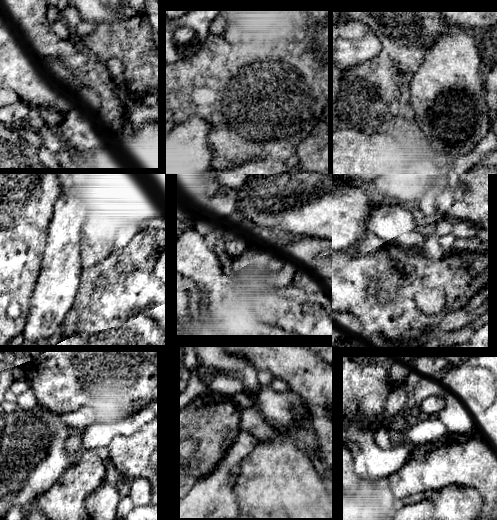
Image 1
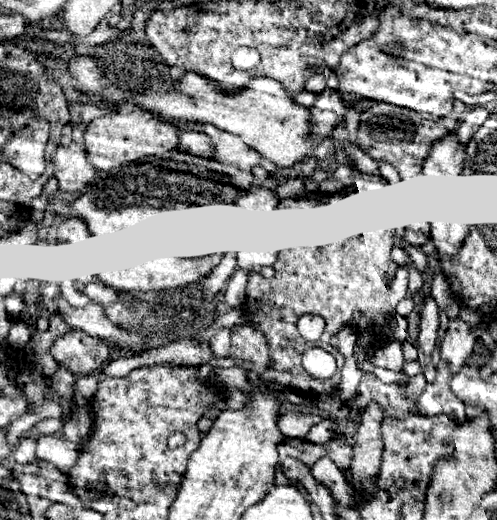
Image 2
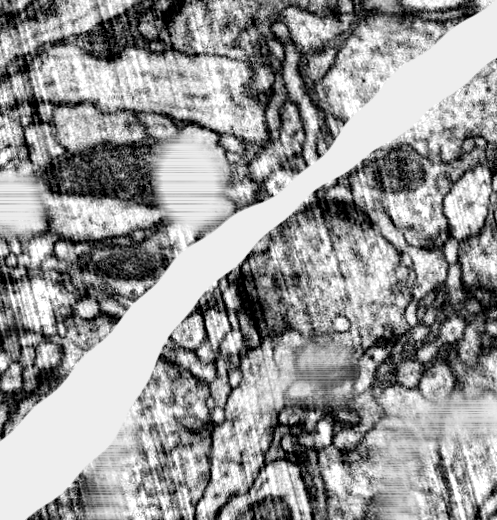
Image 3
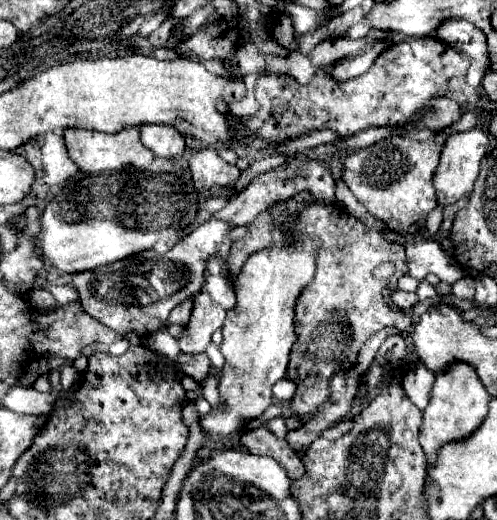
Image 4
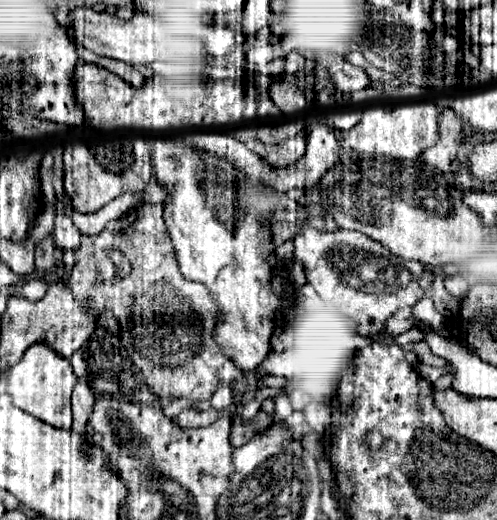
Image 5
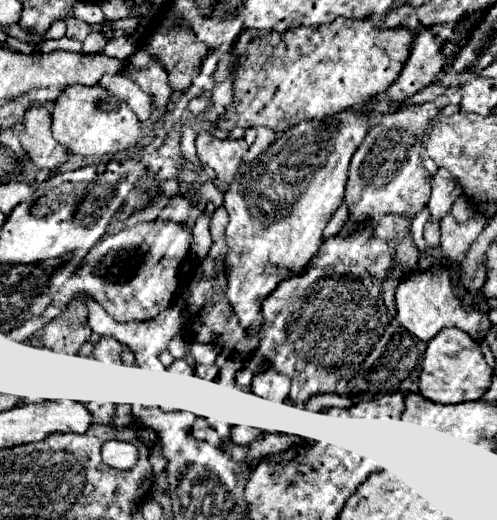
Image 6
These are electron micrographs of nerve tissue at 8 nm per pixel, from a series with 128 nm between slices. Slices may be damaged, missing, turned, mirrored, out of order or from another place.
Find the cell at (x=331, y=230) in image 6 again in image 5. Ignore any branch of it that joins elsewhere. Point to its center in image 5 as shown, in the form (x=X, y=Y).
(x=154, y=193)

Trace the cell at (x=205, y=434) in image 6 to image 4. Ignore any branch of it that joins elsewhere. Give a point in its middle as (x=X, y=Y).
(x=210, y=385)

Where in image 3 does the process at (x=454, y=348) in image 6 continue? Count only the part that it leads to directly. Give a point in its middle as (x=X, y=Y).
(x=474, y=448)

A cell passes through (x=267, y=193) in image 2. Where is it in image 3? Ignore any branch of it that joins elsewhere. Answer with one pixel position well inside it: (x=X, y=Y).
(x=123, y=266)

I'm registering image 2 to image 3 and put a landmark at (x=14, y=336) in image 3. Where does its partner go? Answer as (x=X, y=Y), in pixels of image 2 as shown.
(x=44, y=399)

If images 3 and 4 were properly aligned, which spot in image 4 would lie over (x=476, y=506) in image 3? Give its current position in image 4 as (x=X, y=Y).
(x=455, y=483)

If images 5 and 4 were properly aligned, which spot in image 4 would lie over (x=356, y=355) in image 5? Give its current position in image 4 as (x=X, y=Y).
(x=138, y=365)

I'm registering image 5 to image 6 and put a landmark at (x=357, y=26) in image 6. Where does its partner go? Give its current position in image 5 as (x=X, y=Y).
(x=151, y=73)

